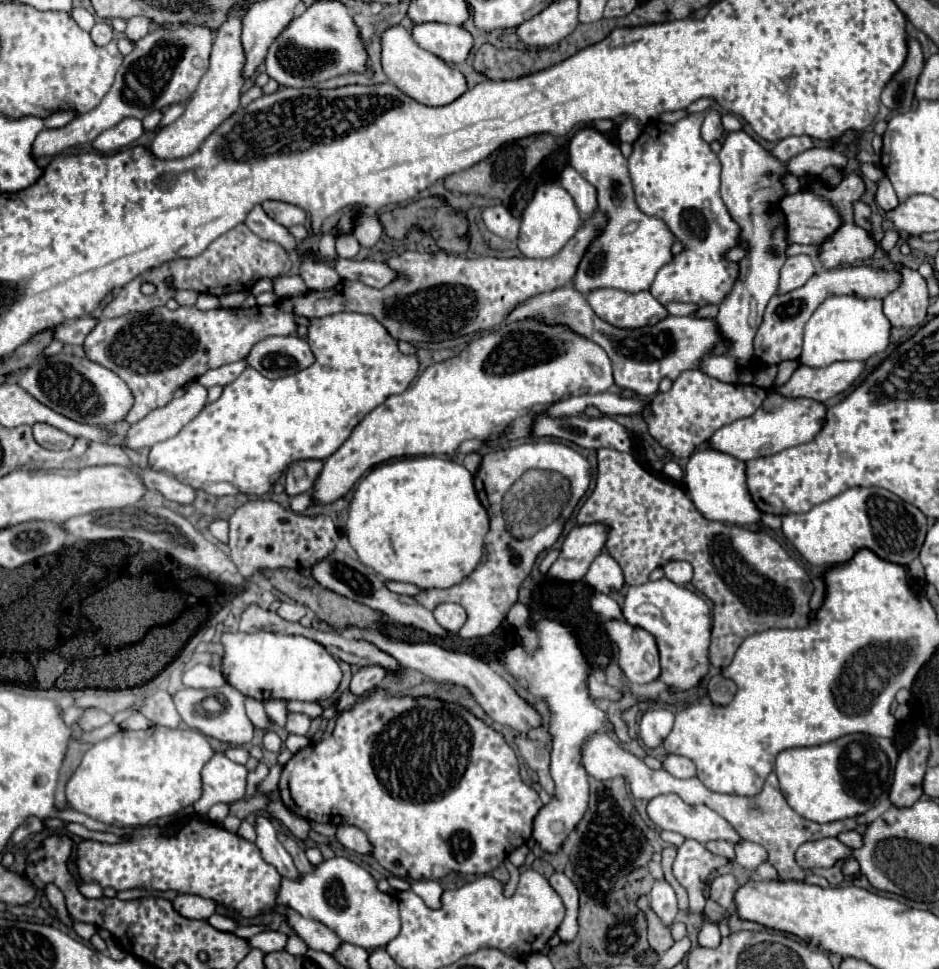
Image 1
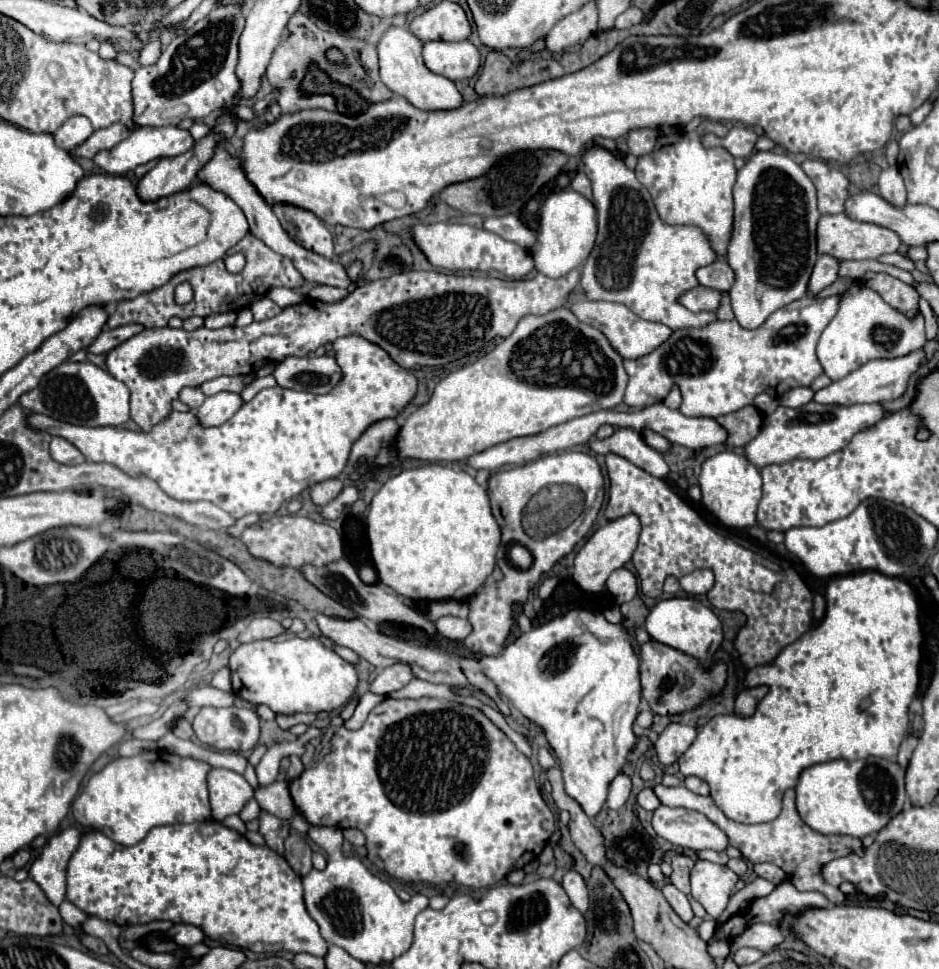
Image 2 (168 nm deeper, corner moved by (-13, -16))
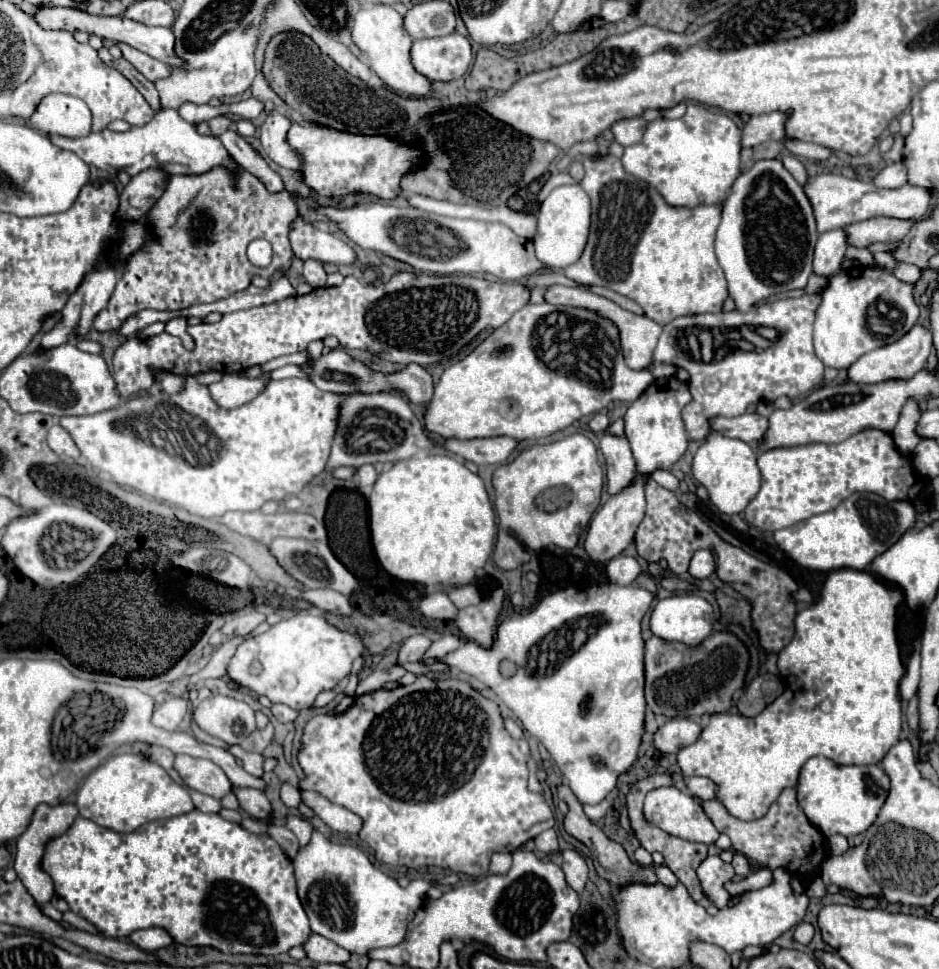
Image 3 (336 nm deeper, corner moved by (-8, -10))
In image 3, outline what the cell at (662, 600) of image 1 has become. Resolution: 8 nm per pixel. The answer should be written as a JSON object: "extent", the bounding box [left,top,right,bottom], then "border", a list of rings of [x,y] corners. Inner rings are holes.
{"extent":[651,596,713,644],"border":[[[669,596],[657,600],[651,610],[651,632],[657,638],[683,644],[701,644],[713,630],[713,608],[711,604],[697,596]]]}

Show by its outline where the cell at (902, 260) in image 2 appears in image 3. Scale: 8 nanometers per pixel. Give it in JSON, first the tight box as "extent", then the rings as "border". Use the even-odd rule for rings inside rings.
{"extent":[847,248,875,266],"border":[[[849,248],[847,258],[857,258],[861,266],[875,266],[875,258],[867,248]]]}

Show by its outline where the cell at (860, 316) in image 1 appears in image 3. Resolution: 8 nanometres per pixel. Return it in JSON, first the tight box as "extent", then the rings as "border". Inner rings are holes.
{"extent":[813,268,919,368],"border":[[[865,268],[859,276],[853,276],[847,270],[837,272],[829,278],[827,288],[821,294],[821,306],[817,308],[815,318],[815,330],[813,330],[813,346],[817,358],[831,368],[849,368],[859,356],[865,352],[871,352],[875,348],[887,346],[903,338],[919,320],[919,304],[913,298],[913,286],[899,282],[893,274],[881,270],[881,268]]]}

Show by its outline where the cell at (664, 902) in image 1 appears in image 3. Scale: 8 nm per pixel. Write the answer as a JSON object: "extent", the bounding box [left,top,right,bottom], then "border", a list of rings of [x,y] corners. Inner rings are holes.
{"extent":[655,866,677,888],"border":[[[657,866],[655,868],[655,874],[657,874],[659,882],[665,884],[667,888],[675,888],[677,886],[677,878],[675,878],[675,874],[667,866]]]}

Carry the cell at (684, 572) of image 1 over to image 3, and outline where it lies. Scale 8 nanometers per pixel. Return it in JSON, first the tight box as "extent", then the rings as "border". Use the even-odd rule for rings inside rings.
{"extent":[689,550,715,580],"border":[[[697,550],[689,564],[689,574],[697,580],[705,580],[715,570],[715,556],[709,550]]]}

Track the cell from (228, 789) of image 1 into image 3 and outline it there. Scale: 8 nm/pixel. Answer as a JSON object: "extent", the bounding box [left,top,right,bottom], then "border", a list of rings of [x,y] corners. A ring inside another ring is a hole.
{"extent":[175,754,233,800],"border":[[[179,754],[175,758],[175,770],[181,774],[181,778],[185,780],[185,784],[189,788],[193,788],[201,794],[213,796],[217,800],[221,800],[233,788],[227,774],[215,762],[209,762],[203,758]]]}

